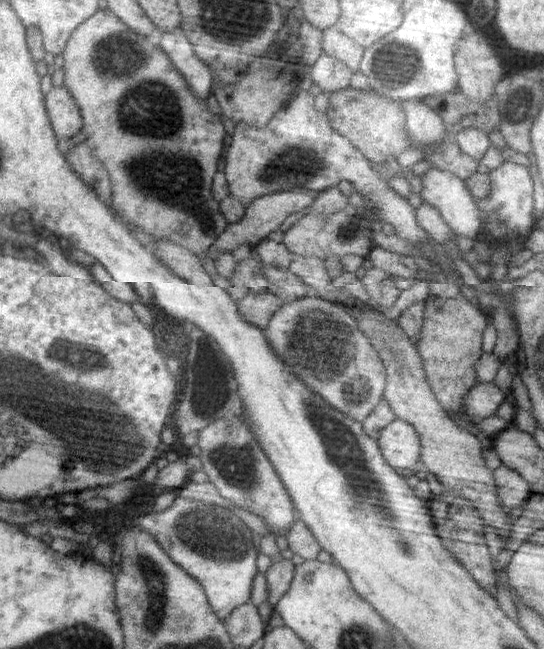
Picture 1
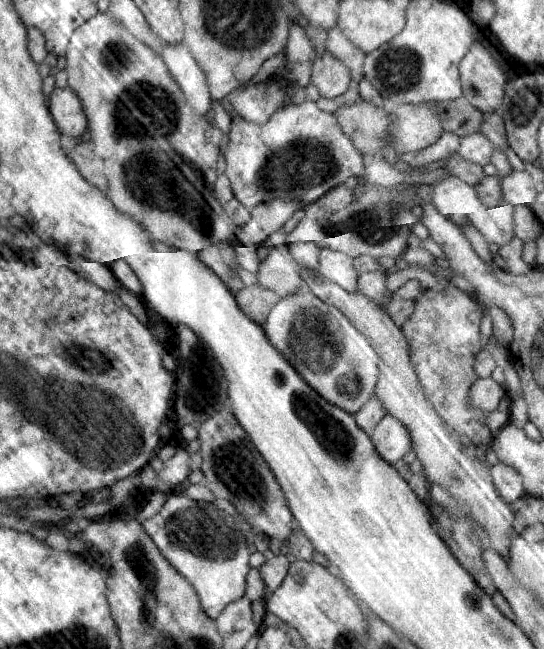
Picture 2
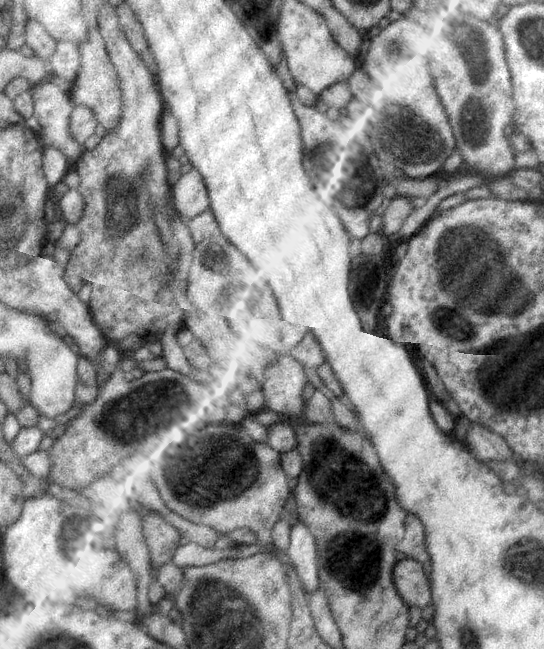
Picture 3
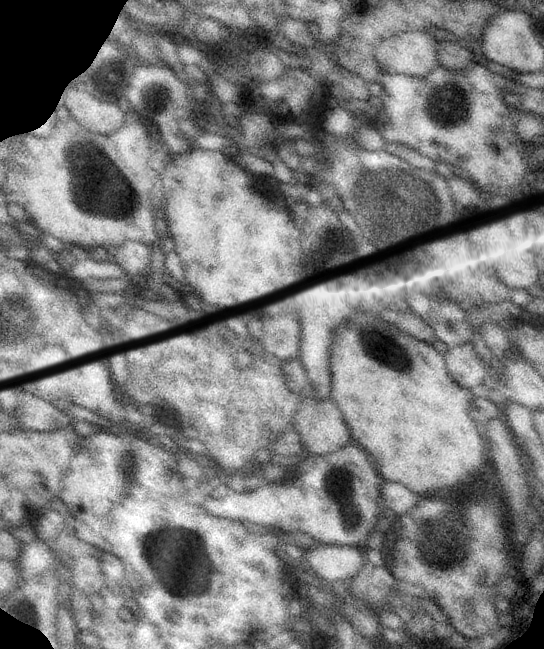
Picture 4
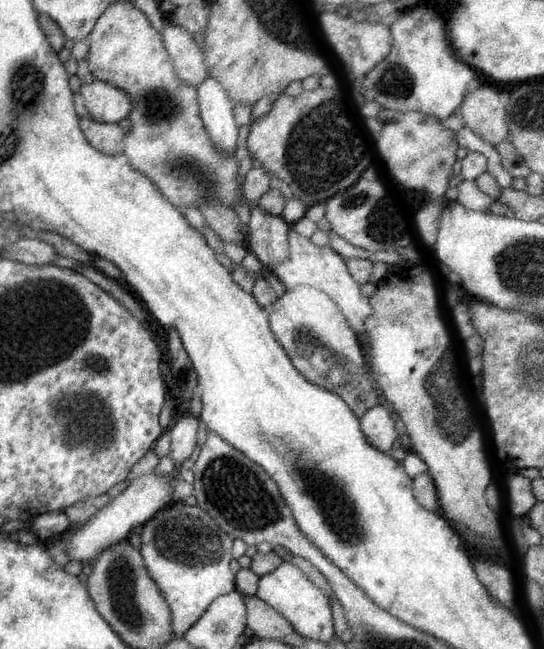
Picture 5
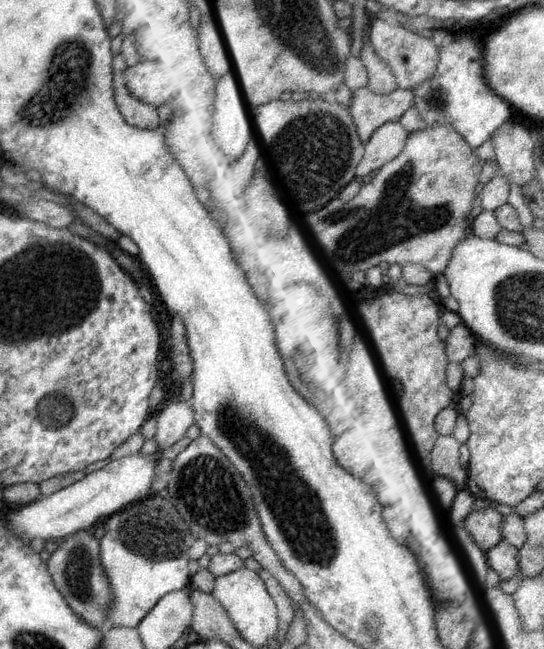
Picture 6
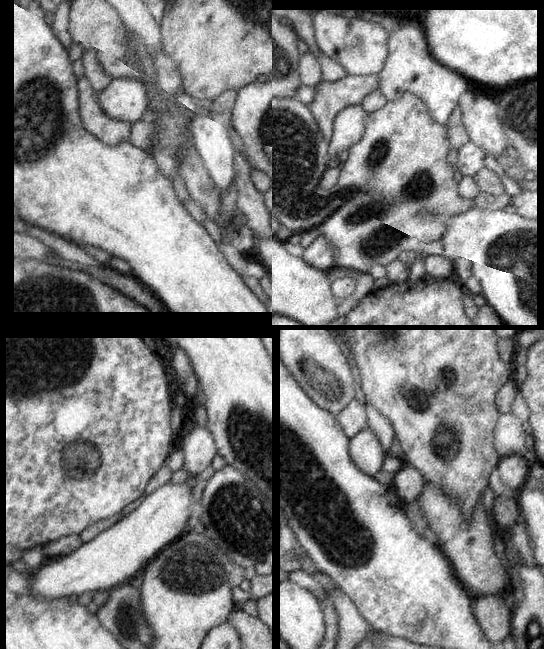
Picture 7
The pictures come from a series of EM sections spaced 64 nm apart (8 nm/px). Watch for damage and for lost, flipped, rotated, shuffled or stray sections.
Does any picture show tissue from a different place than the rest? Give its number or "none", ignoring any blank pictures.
4

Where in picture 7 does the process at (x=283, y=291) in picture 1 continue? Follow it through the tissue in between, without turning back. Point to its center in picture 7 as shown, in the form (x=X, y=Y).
(x=250, y=200)

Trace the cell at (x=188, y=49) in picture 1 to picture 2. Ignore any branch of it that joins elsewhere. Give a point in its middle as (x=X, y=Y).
(x=184, y=69)

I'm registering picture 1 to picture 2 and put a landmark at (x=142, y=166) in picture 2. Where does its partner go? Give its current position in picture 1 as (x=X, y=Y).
(x=138, y=164)

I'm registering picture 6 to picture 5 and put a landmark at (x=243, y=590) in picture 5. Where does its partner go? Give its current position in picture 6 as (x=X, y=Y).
(x=200, y=589)

